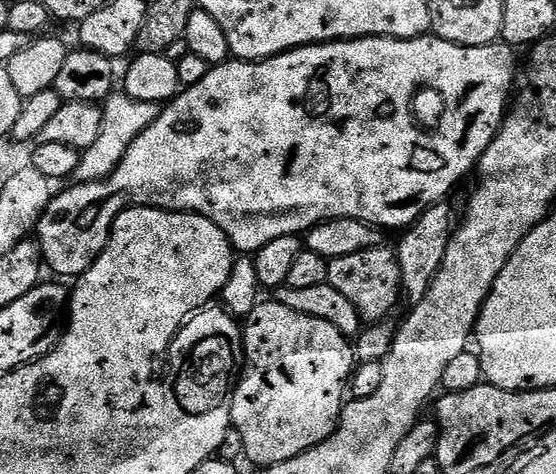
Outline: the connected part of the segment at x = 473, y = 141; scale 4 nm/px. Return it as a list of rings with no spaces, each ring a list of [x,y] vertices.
[[[433,34],[424,36],[417,36],[411,40],[397,40],[391,36],[365,36],[359,40],[332,40],[329,44],[309,44],[303,48],[294,48],[290,52],[285,52],[279,56],[273,56],[267,60],[236,60],[231,59],[224,64],[216,64],[211,67],[208,74],[204,74],[204,78],[200,78],[200,82],[196,82],[196,86],[179,91],[178,95],[170,101],[169,104],[163,107],[160,118],[156,118],[156,122],[152,122],[152,126],[148,126],[148,130],[144,130],[144,134],[140,134],[140,138],[136,138],[136,142],[132,142],[132,146],[128,146],[128,154],[124,154],[124,158],[120,162],[120,166],[116,166],[116,170],[112,170],[112,174],[104,180],[96,180],[88,182],[87,184],[74,184],[70,188],[63,187],[58,195],[54,197],[54,201],[46,207],[42,212],[41,218],[38,220],[38,227],[36,229],[36,239],[38,245],[42,247],[42,255],[45,263],[55,272],[55,277],[66,278],[62,276],[71,276],[77,278],[86,273],[92,266],[92,262],[96,262],[96,258],[104,250],[104,246],[110,237],[110,228],[114,224],[114,219],[118,217],[118,213],[126,208],[162,208],[166,212],[196,212],[199,216],[208,217],[216,226],[220,226],[220,230],[224,230],[224,234],[230,239],[230,243],[234,245],[235,249],[242,254],[253,254],[259,252],[264,246],[268,246],[268,242],[272,242],[275,238],[284,238],[285,236],[293,236],[295,234],[305,233],[307,230],[314,227],[316,224],[322,223],[323,220],[335,220],[336,218],[356,218],[362,220],[366,224],[373,224],[379,229],[387,230],[386,228],[398,228],[397,230],[405,230],[418,219],[422,213],[428,211],[433,204],[443,203],[447,199],[446,196],[466,175],[473,173],[478,166],[478,160],[484,154],[484,150],[488,150],[488,146],[496,138],[498,127],[502,124],[502,119],[507,114],[508,105],[512,100],[512,93],[516,88],[516,76],[514,80],[514,56],[516,56],[515,49],[508,44],[495,42],[484,46],[483,48],[465,48],[464,46],[456,46],[452,42],[444,42]]]

